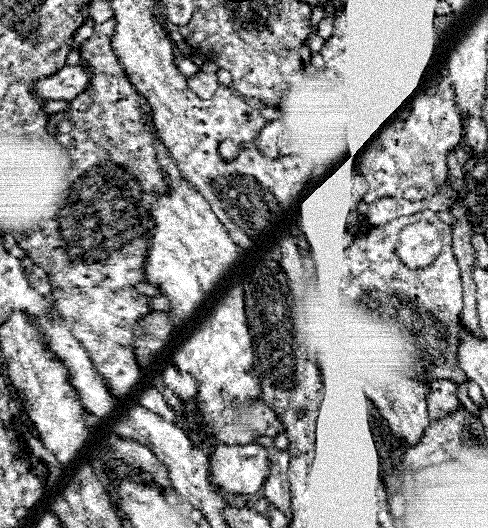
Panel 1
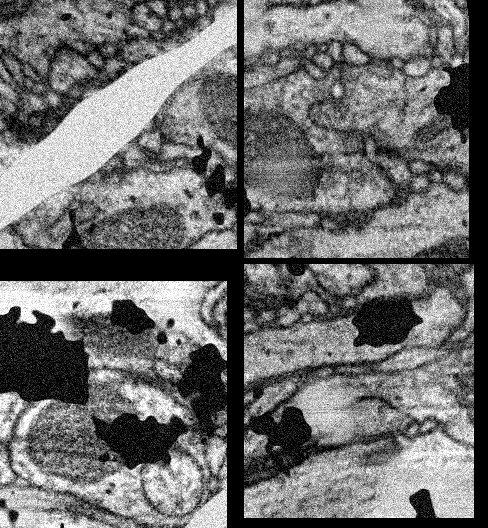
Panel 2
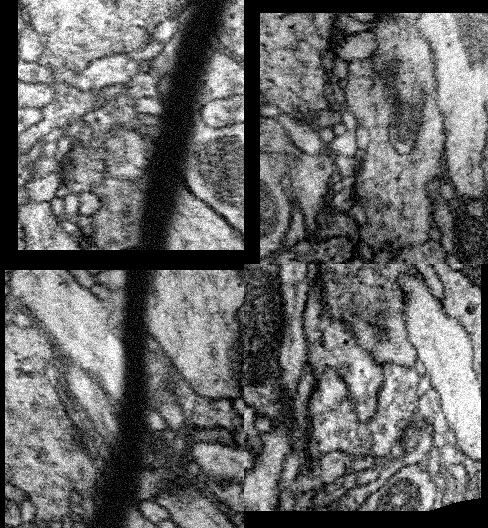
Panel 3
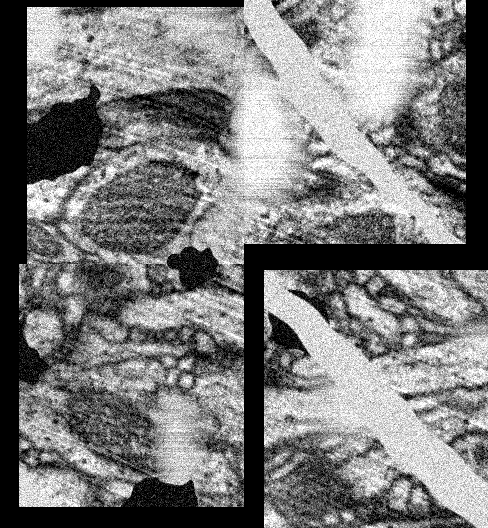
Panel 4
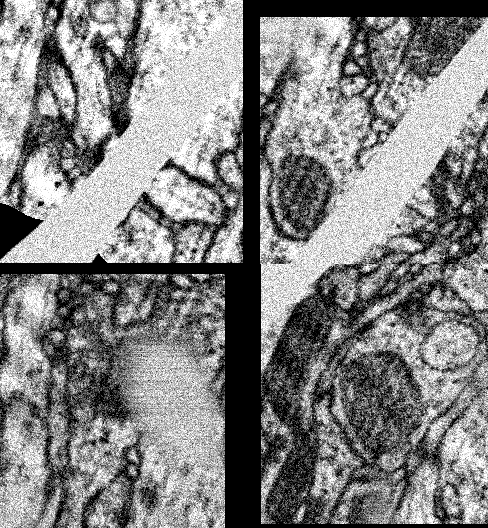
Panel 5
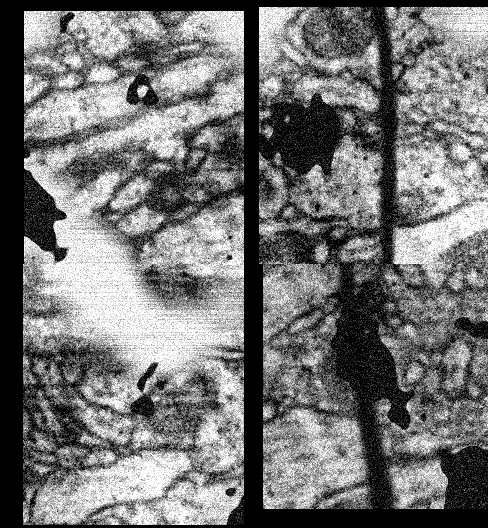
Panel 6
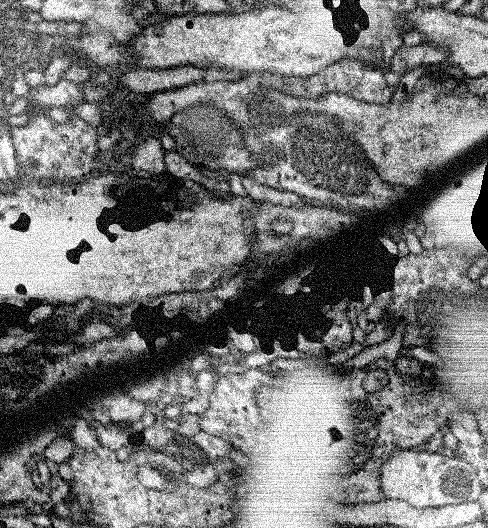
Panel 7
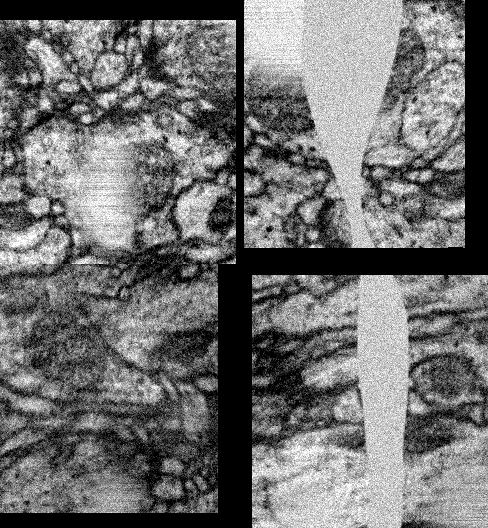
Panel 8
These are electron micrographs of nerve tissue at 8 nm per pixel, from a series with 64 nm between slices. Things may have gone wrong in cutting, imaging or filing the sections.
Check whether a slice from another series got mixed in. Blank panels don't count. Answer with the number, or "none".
none

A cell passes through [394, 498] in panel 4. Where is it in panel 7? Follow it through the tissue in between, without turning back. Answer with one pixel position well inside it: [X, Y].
[150, 157]

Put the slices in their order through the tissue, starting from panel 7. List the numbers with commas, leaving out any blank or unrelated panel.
7, 8, 4, 2, 5, 1, 6, 3

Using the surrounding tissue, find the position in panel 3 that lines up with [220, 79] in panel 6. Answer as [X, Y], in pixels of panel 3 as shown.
[84, 353]

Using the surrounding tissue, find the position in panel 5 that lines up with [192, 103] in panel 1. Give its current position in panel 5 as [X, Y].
[329, 93]

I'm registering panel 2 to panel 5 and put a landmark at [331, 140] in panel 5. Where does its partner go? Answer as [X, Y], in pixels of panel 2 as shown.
[68, 2]

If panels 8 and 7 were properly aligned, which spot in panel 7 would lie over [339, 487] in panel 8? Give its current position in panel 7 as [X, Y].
[128, 242]

